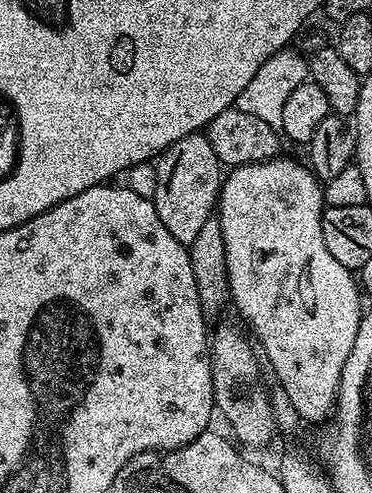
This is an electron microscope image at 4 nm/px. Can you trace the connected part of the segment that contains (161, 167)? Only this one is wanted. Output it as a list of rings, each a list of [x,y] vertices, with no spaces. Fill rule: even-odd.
[[[200,131],[177,139],[177,143],[159,154],[154,166],[156,193],[153,200],[157,215],[161,215],[161,223],[165,223],[169,235],[173,235],[177,243],[189,247],[193,239],[197,239],[201,227],[212,220],[219,204],[221,166],[217,155],[213,155],[213,147],[209,147],[206,132]]]

